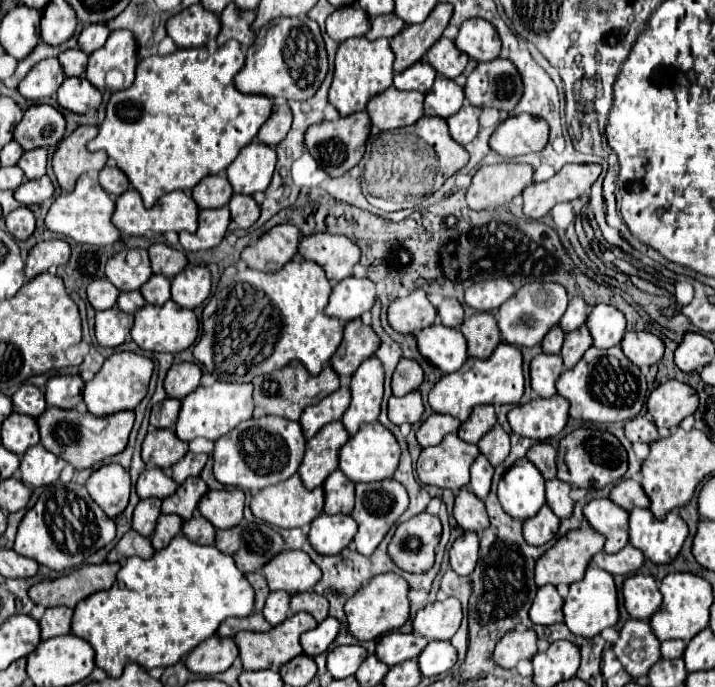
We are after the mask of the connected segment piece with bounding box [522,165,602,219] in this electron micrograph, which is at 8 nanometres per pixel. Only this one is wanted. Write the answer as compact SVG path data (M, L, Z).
M564 165L552 179L528 185L522 193L524 215L528 219L540 219L556 203L578 199L594 185L600 171L600 165Z

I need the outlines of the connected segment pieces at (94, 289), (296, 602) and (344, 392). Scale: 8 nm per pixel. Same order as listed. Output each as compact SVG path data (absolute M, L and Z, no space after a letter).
M96 279L88 285L88 301L90 305L100 311L100 309L110 309L116 305L116 299L118 299L120 291L108 283L108 281L102 281L102 279Z
M308 591L308 593L300 593L292 597L290 603L290 611L298 613L298 611L308 611L310 615L314 615L314 619L318 623L322 623L328 617L328 601L324 595L318 595L316 591Z
M342 385L338 391L330 393L320 403L304 409L304 413L300 417L300 425L302 425L304 437L306 439L312 439L326 423L342 419L344 411L350 405L350 397L352 397L350 395L350 387L348 385Z

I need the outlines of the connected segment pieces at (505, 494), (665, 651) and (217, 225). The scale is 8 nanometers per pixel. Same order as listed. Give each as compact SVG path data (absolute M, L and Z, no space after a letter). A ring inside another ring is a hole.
M526 457L516 461L498 483L498 499L504 511L516 519L534 517L544 505L544 477Z
M680 639L674 641L664 641L662 643L662 659L680 659L684 655L686 643Z
M228 207L220 209L206 209L200 211L200 225L196 233L180 233L180 243L186 251L206 251L224 239L230 223L230 211Z

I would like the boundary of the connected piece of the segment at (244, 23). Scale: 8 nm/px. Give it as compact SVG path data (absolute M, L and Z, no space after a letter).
M230 3L222 11L220 21L222 21L222 31L218 35L218 45L224 45L228 39L236 39L240 41L240 45L250 47L256 41L256 33L250 29L254 21L252 11L240 11L234 3Z

